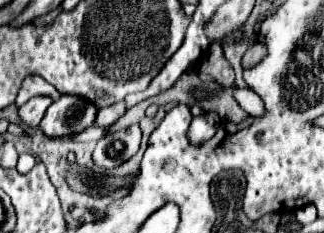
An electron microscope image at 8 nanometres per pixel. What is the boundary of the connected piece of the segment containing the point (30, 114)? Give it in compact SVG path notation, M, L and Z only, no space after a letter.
M37 95L37 97L29 99L23 107L19 107L21 121L25 125L29 125L29 127L37 127L41 123L41 119L43 119L43 115L45 115L45 111L47 111L47 107L51 103L53 103L53 99L47 97L47 95Z

